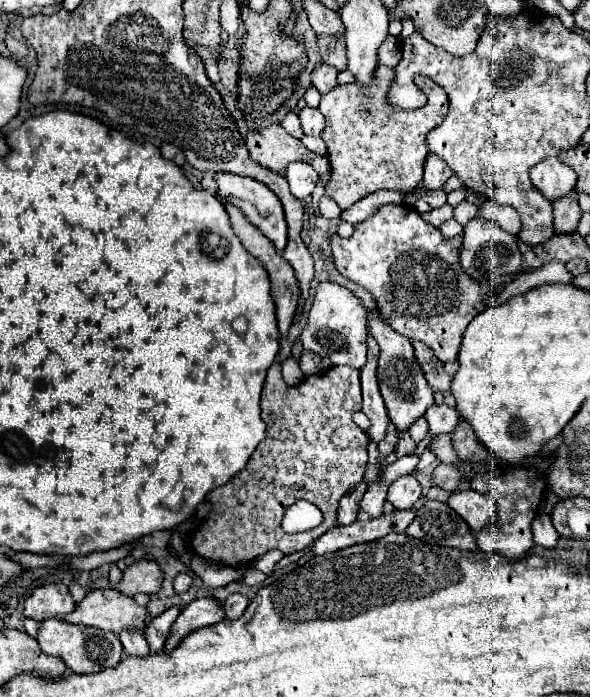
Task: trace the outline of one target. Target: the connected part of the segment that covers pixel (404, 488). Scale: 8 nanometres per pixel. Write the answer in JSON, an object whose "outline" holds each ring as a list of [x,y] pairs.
{"outline":[[[404,475],[396,479],[388,487],[388,501],[396,509],[412,509],[412,505],[420,499],[420,483],[416,481],[414,475]]]}

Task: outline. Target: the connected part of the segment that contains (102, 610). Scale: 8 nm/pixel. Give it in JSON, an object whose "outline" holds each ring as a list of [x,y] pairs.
{"outline":[[[94,589],[68,617],[64,617],[64,621],[98,627],[118,635],[124,629],[138,631],[146,627],[146,617],[146,607],[136,605],[132,597],[116,593],[114,589]]]}

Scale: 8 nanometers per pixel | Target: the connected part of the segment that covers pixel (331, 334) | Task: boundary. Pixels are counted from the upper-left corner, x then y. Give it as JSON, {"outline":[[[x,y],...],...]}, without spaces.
{"outline":[[[320,283],[314,305],[308,313],[308,325],[302,331],[304,349],[328,357],[334,365],[348,365],[360,369],[366,361],[366,307],[348,289],[336,283]]]}

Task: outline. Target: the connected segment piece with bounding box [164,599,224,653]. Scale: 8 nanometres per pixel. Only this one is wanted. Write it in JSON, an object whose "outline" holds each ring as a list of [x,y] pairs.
{"outline":[[[194,599],[190,605],[186,605],[180,611],[178,619],[174,621],[164,645],[164,653],[170,653],[172,649],[176,649],[176,645],[192,631],[216,625],[222,619],[224,619],[222,605],[216,599]]]}

